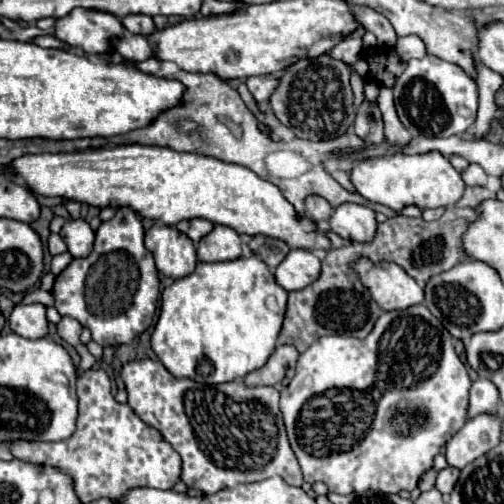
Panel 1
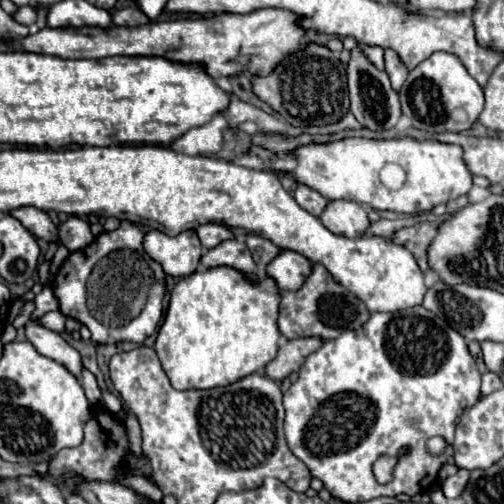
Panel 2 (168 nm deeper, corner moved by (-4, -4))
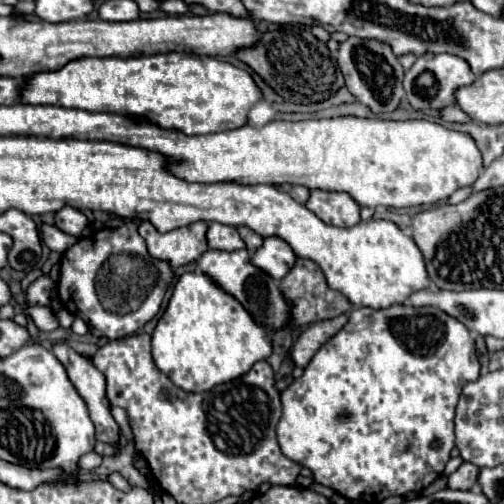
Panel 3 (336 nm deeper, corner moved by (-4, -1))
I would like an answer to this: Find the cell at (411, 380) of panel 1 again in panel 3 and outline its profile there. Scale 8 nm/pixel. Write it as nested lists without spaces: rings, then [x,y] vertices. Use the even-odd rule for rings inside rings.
[[[393,305],[389,309],[369,309],[359,307],[349,315],[349,323],[331,339],[327,345],[315,353],[311,363],[307,365],[305,373],[295,379],[283,393],[283,417],[277,423],[277,441],[285,457],[291,461],[311,469],[313,479],[325,487],[331,487],[339,495],[351,499],[351,501],[365,501],[365,503],[379,503],[389,495],[405,495],[409,491],[423,491],[427,485],[431,485],[445,469],[445,463],[451,457],[451,449],[455,447],[455,433],[453,433],[453,417],[455,407],[459,401],[459,393],[467,381],[475,381],[479,377],[479,361],[475,353],[475,341],[469,333],[469,329],[457,321],[455,317],[447,315],[445,311],[437,307],[411,307],[411,305]],[[433,443],[439,443],[433,447]]]

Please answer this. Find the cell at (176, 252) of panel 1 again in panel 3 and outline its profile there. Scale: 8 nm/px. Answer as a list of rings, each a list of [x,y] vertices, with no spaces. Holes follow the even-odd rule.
[[[151,221],[139,225],[139,235],[145,239],[151,257],[169,261],[171,267],[181,267],[197,261],[207,249],[207,223],[197,221],[187,227],[179,227],[167,233],[159,233]]]

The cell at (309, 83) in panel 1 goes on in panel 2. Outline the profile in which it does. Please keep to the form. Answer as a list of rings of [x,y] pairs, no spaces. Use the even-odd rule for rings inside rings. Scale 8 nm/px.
[[[313,42],[307,46],[307,50],[295,52],[277,64],[271,76],[255,78],[253,92],[275,112],[279,112],[291,126],[335,124],[349,112],[347,78],[339,54]]]

